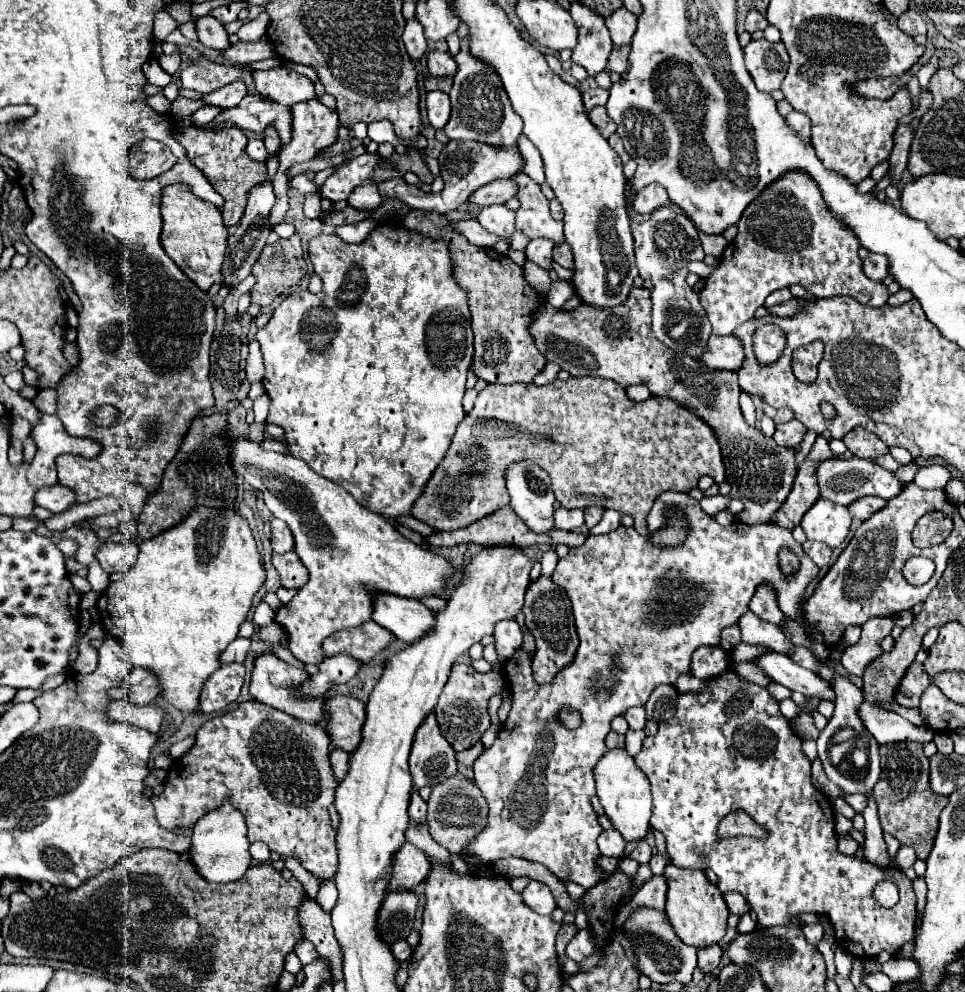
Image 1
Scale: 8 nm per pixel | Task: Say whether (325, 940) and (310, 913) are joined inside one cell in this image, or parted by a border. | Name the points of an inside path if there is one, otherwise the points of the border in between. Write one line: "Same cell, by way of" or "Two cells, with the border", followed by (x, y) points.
Same cell, by way of (328, 934)

